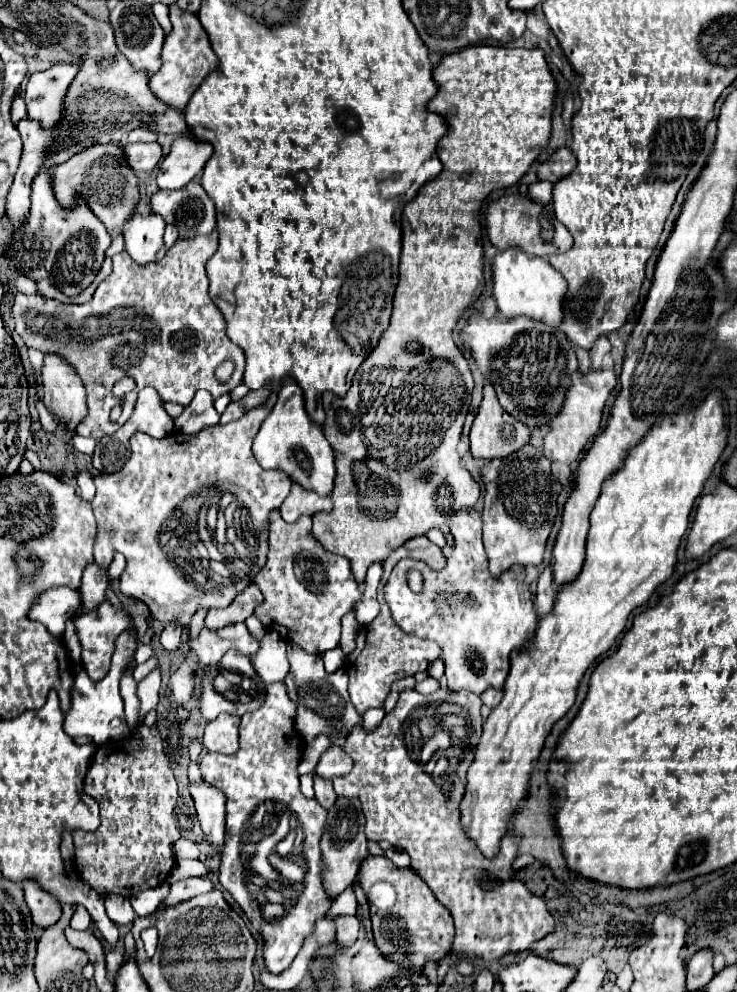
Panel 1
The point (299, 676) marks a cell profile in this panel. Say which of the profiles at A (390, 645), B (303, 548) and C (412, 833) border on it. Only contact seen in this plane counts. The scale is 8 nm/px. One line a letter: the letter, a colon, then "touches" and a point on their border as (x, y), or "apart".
A: touches (348, 692)
B: touches (303, 648)
C: touches (351, 730)

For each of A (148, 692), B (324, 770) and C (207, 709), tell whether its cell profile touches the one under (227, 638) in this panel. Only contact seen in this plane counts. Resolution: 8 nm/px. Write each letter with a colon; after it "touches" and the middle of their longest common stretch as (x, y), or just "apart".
A: apart
B: apart
C: touches (211, 665)

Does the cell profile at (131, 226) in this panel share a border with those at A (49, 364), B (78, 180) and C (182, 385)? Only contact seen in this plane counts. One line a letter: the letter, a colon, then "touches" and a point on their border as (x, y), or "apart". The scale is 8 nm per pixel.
A: apart
B: touches (125, 222)
C: touches (143, 264)

